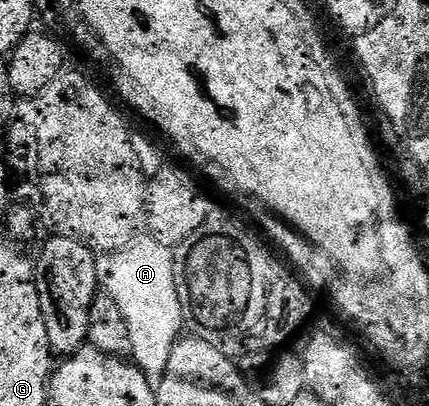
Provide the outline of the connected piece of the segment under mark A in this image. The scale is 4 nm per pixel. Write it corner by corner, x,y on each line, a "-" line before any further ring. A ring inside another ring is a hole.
144,235
133,241
129,248
97,260
99,284
103,292
118,303
130,327
131,356
150,379
163,377
170,351
178,337
176,332
186,322
186,305
178,284
178,257
172,253
175,253
173,246
163,245
151,235

